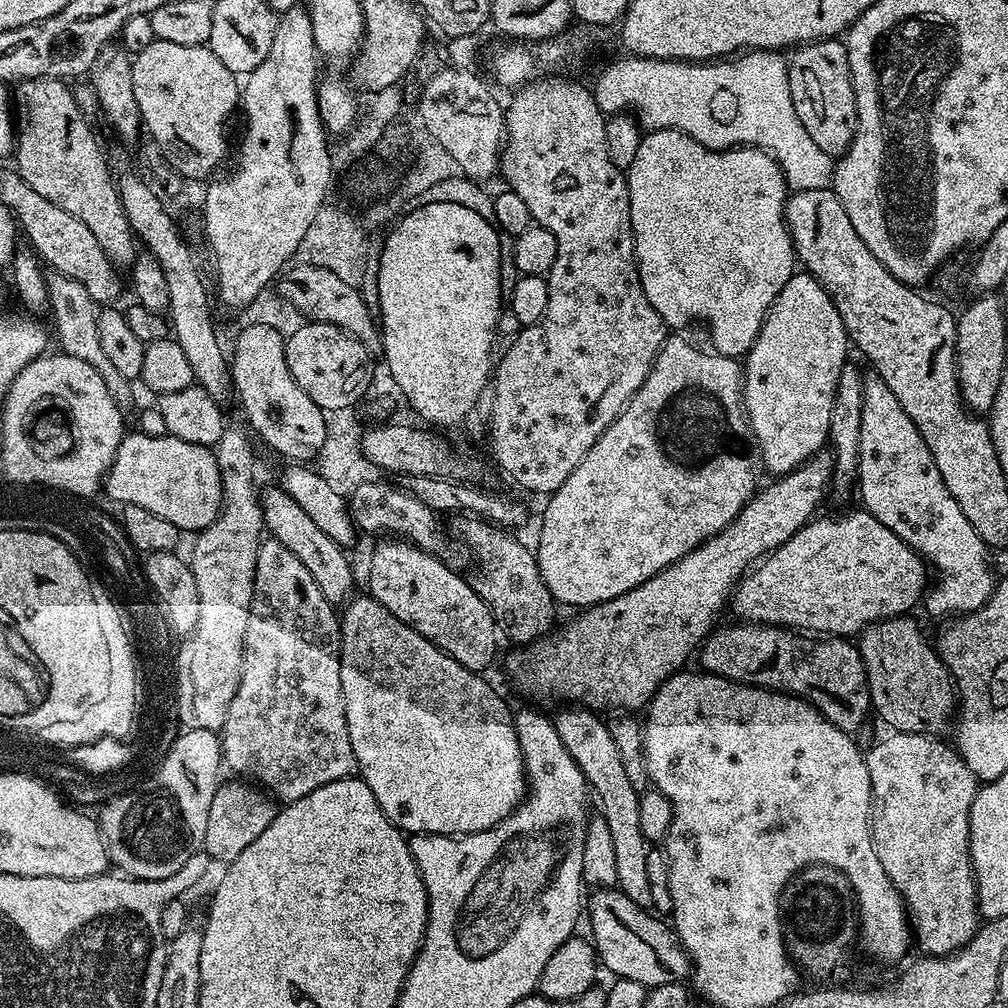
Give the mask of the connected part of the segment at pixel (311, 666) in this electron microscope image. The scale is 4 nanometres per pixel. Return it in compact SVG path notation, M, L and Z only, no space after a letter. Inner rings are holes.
M271 538L260 545L258 562L256 563L256 594L252 597L250 622L246 622L246 638L244 639L244 657L242 658L242 674L238 682L238 690L234 694L234 702L230 702L230 710L226 714L226 722L219 733L222 760L237 772L237 777L267 790L277 801L291 802L298 798L306 798L306 794L314 794L318 786L326 786L330 782L347 780L357 775L358 769L354 750L350 746L350 730L346 726L346 710L342 694L342 678L340 677L340 616L337 609L318 590L318 582L310 578L310 570L298 562L298 557L290 554L282 542Z

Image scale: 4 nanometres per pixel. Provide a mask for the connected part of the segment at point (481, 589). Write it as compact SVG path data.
M460 514L453 520L456 520L452 524L453 534L464 543L465 550L476 559L476 568L480 571L470 576L472 589L492 607L492 617L496 623L497 633L501 637L509 636L516 646L527 646L553 631L554 625L557 623L555 620L558 605L542 578L535 551L529 545L527 548L516 537L519 535L513 534L507 528L499 528L497 524L490 524L487 520L480 519L479 516Z

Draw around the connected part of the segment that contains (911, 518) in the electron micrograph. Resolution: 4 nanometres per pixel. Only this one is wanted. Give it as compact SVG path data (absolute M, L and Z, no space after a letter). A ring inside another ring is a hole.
M875 374L864 376L864 389L862 390L862 434L858 442L858 489L863 511L868 512L886 530L894 530L906 546L910 546L933 569L941 572L940 581L927 589L922 601L932 616L955 618L966 612L973 612L983 606L992 597L998 583L997 573L992 573L992 564L988 561L990 549L987 544L978 538L978 530L966 522L966 514L958 502L954 502L954 494L946 490L946 482L942 482L942 474L938 474L938 466L934 466L934 458L930 450L926 450L926 442L922 442L922 434L918 434L918 426L910 422L910 414L902 410L902 402L894 398L890 386L882 382L882 378Z

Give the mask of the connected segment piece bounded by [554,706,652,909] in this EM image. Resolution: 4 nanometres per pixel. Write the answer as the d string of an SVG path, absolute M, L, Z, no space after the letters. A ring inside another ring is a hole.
M564 706L554 723L558 730L558 738L562 738L562 746L570 750L570 758L582 770L585 780L590 785L594 804L600 807L599 815L610 826L610 835L614 841L614 855L618 878L615 887L630 898L638 906L652 908L650 898L650 882L646 871L646 858L650 851L650 841L642 834L642 826L638 819L638 802L640 792L630 782L626 774L626 766L622 766L622 758L618 755L618 746L614 746L614 738L610 734L607 723L599 720L597 713L583 706Z

